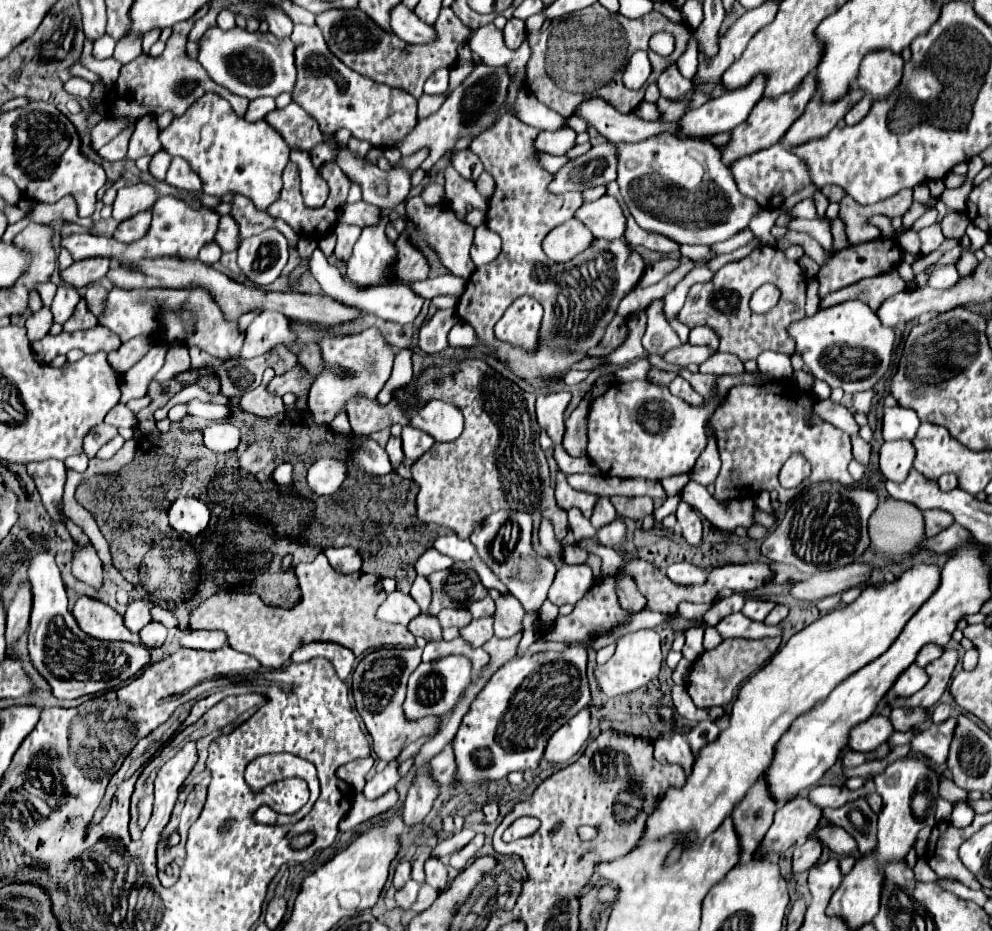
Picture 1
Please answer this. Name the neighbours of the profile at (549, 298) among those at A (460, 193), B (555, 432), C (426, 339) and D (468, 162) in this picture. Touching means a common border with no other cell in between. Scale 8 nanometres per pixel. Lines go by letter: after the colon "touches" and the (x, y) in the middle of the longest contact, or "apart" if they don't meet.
A: touches (487, 206)
B: touches (545, 390)
C: touches (457, 314)
D: touches (477, 157)

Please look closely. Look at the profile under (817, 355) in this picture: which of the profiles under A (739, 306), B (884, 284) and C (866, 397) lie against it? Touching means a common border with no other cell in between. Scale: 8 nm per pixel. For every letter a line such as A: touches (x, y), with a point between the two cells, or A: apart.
A: touches (790, 335)
B: touches (850, 300)
C: touches (862, 390)

